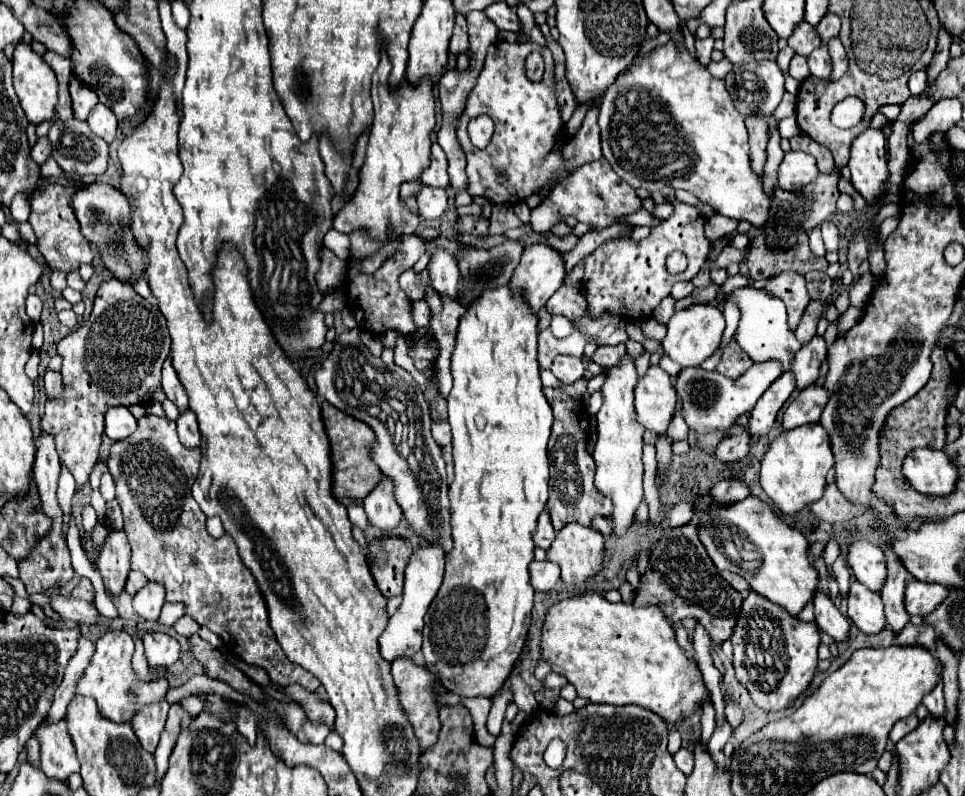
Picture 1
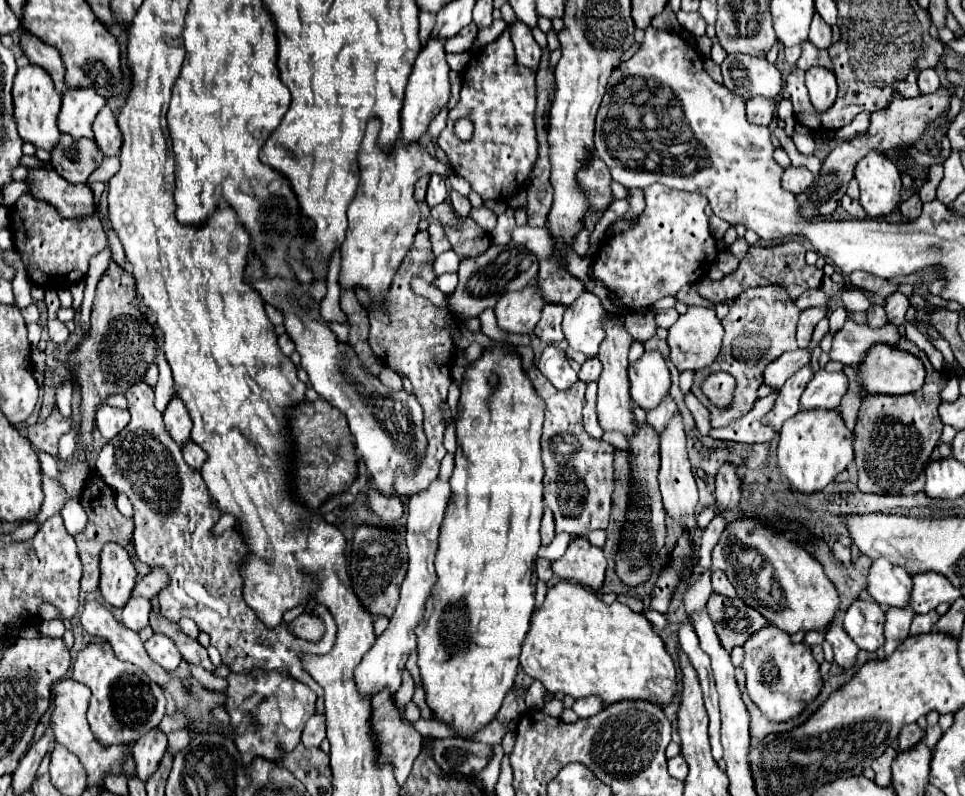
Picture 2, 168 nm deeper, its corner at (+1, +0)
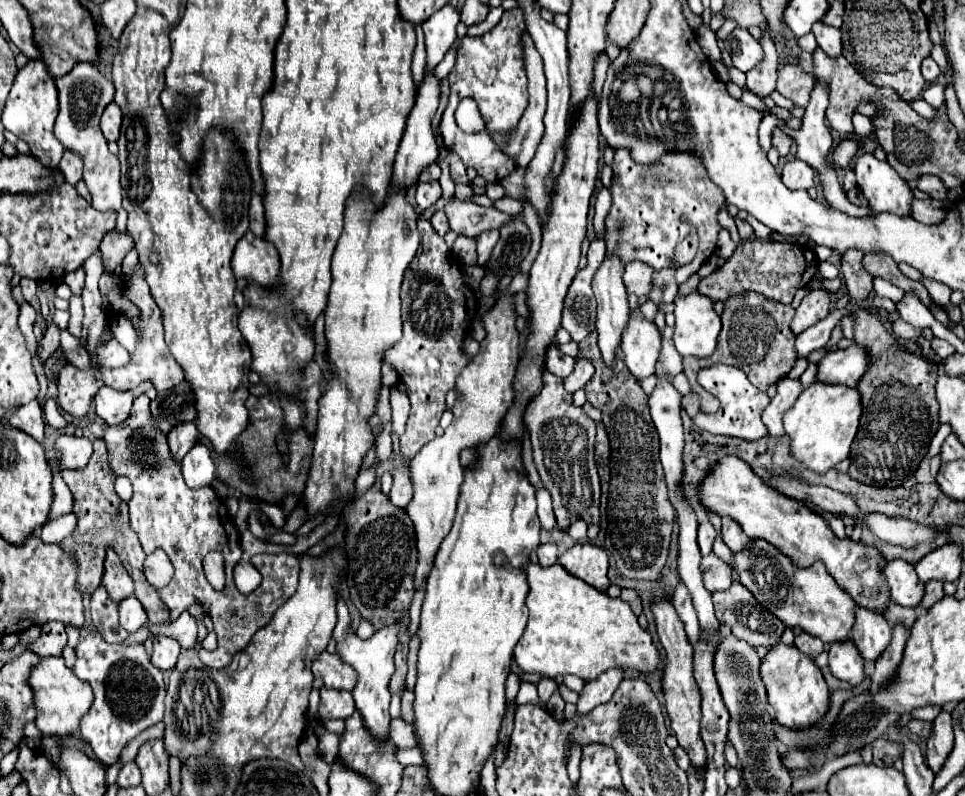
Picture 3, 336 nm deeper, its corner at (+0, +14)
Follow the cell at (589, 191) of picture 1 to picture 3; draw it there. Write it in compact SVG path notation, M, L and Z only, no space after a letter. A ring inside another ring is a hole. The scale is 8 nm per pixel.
M452 201L446 207L450 229L456 235L464 237L478 237L482 231L498 229L502 223L510 221L510 215L500 213L494 207L480 207L470 201Z

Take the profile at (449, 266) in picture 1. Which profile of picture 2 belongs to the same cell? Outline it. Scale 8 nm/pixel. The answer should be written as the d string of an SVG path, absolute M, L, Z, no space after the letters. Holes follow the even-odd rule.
M433 221L433 223L429 225L429 235L431 235L431 247L433 247L433 255L435 255L435 257L439 257L439 255L445 253L447 249L451 249L449 239L445 237L443 227L441 227L439 223Z

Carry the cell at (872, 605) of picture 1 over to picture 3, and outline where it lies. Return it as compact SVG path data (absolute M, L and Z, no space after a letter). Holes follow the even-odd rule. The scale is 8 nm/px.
M856 607L856 623L852 629L852 643L866 661L876 661L892 641L892 629L886 619L870 609Z

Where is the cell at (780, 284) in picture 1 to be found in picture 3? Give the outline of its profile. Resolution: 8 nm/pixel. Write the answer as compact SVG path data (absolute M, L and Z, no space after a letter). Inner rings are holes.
M744 293L740 297L730 297L724 303L724 313L722 313L722 331L718 339L718 347L712 357L708 359L696 359L696 357L684 357L684 375L690 381L692 391L700 397L700 411L702 413L716 413L718 411L718 401L704 391L696 375L700 369L706 369L708 365L716 363L726 363L742 369L750 383L756 385L758 389L766 391L770 385L778 383L782 377L790 373L794 367L798 353L794 349L794 333L790 331L790 321L794 317L794 307L792 305L782 305L778 301L770 301L762 297L760 293Z

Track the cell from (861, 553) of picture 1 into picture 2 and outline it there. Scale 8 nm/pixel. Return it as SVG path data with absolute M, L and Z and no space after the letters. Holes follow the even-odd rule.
M875 559L867 575L867 593L879 605L905 607L909 605L911 575L887 559Z

